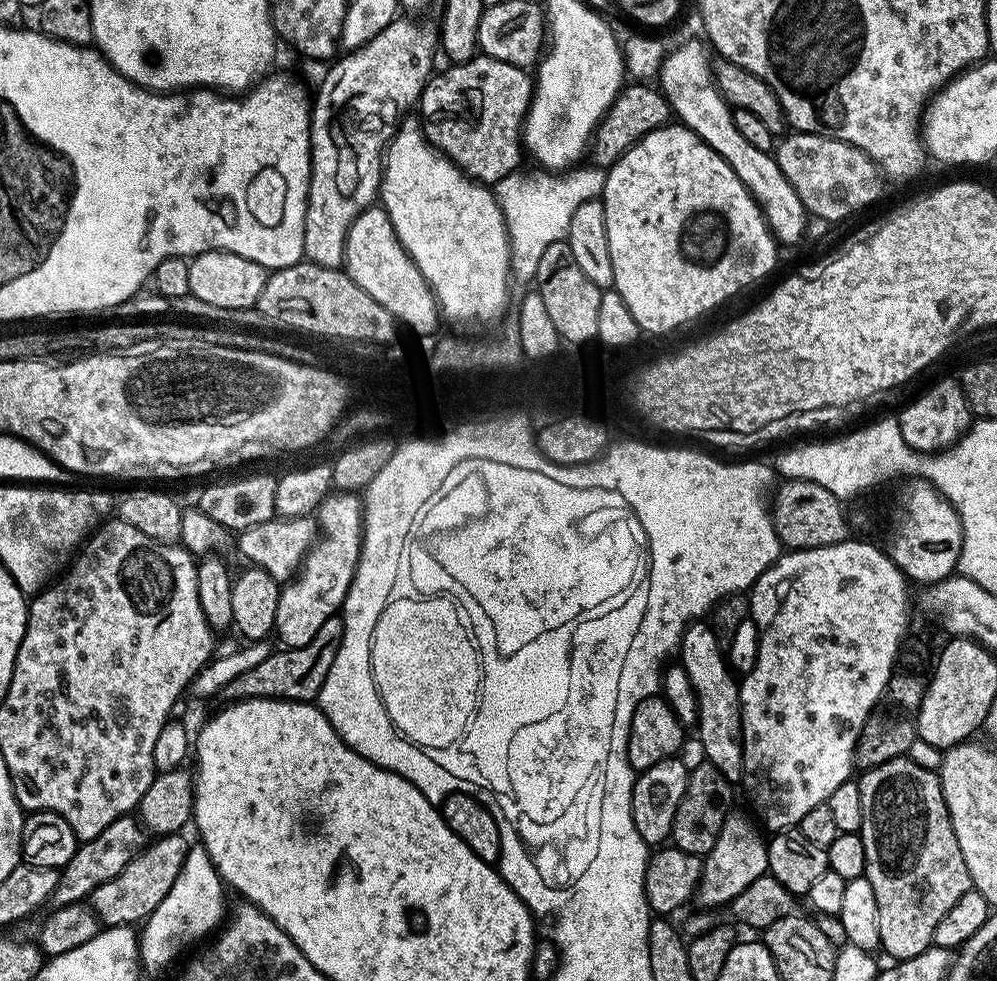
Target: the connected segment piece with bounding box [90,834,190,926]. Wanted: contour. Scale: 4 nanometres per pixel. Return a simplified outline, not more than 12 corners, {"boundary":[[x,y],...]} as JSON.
{"boundary":[[153,839],[92,891],[101,925],[136,926],[170,894],[190,844]]}

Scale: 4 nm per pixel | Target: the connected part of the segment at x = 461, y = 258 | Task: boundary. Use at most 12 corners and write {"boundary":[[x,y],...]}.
{"boundary":[[405,118],[379,203],[452,324],[508,308],[495,191]]}

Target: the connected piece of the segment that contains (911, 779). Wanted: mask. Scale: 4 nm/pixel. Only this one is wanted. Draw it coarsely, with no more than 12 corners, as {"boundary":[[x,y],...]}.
{"boundary":[[939,775],[859,777],[863,876],[893,961],[972,890]]}

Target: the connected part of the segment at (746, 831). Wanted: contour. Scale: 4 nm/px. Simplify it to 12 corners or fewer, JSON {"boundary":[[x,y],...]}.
{"boundary":[[729,814],[694,897],[728,906],[768,872],[761,829]]}

